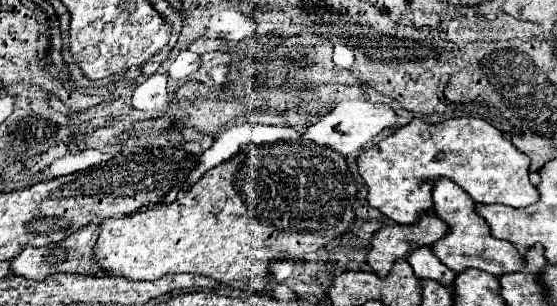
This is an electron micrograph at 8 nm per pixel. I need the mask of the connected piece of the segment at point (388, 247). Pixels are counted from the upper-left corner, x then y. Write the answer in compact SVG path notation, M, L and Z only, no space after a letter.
M420 213L414 225L390 225L378 229L372 235L370 251L366 253L366 263L374 269L378 277L386 277L392 269L392 263L398 257L406 257L408 251L416 247L428 247L438 241L448 231L442 219L436 215Z

